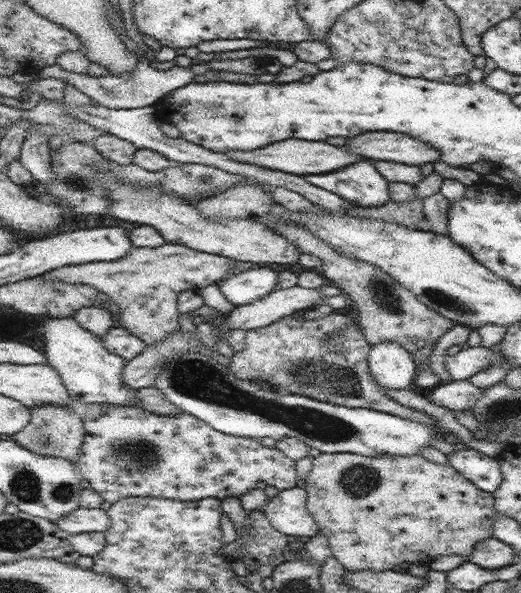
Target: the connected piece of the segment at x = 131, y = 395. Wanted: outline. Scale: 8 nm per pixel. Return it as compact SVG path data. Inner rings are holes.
M49 319L43 327L45 333L45 349L49 363L59 369L63 381L67 383L67 391L71 391L73 401L83 409L85 405L121 405L121 407L141 407L139 405L139 391L127 387L125 383L125 369L127 359L111 353L107 343L97 333L79 325L73 319Z

